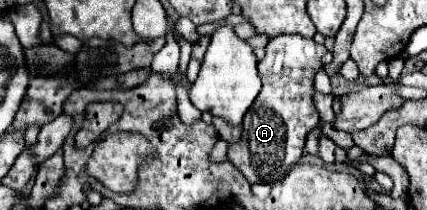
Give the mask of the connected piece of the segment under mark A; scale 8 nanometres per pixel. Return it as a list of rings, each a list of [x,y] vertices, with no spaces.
[[[279,35],[271,39],[265,47],[265,57],[259,61],[259,77],[263,81],[263,89],[257,95],[255,103],[247,109],[243,117],[243,133],[237,143],[229,143],[227,159],[243,173],[249,183],[269,183],[283,179],[283,175],[301,159],[305,137],[319,123],[319,113],[313,105],[313,75],[323,67],[321,57],[327,53],[325,45],[317,45],[313,39],[301,35]]]

